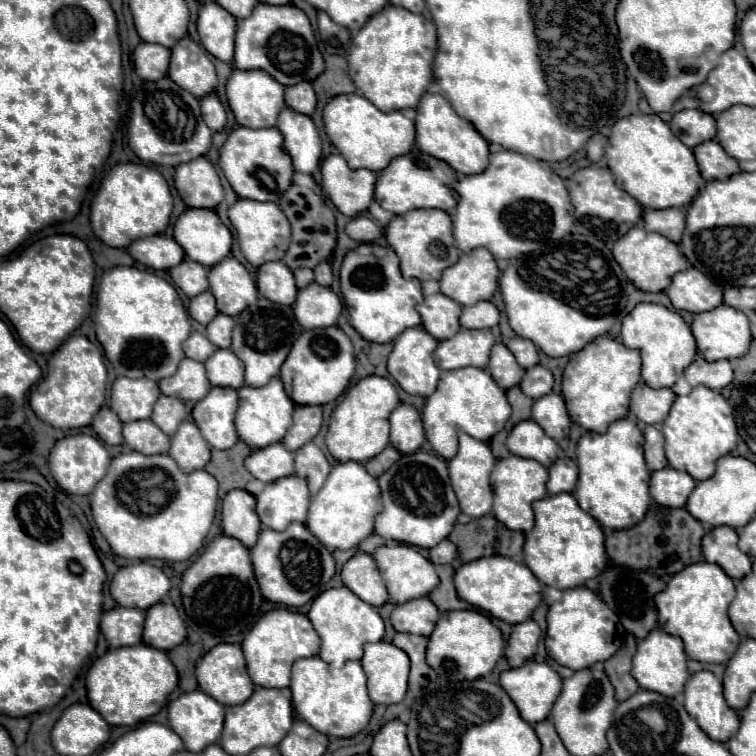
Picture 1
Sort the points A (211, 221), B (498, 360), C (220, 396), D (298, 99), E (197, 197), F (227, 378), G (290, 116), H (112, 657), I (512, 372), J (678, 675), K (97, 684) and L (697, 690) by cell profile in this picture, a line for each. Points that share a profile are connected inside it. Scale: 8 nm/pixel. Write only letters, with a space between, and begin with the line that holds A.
A
B I
C
D
E
F
G
H K
J
L

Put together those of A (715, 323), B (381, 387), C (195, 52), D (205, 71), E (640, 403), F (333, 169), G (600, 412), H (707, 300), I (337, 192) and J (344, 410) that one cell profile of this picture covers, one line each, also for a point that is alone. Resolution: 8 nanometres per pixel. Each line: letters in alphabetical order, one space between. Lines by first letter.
A
B J
C D
E
F I
G
H

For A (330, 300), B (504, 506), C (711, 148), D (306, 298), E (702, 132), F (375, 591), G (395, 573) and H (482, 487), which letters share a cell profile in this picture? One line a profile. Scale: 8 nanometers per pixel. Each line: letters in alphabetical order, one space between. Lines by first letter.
A D
B
C
E
F
G
H

